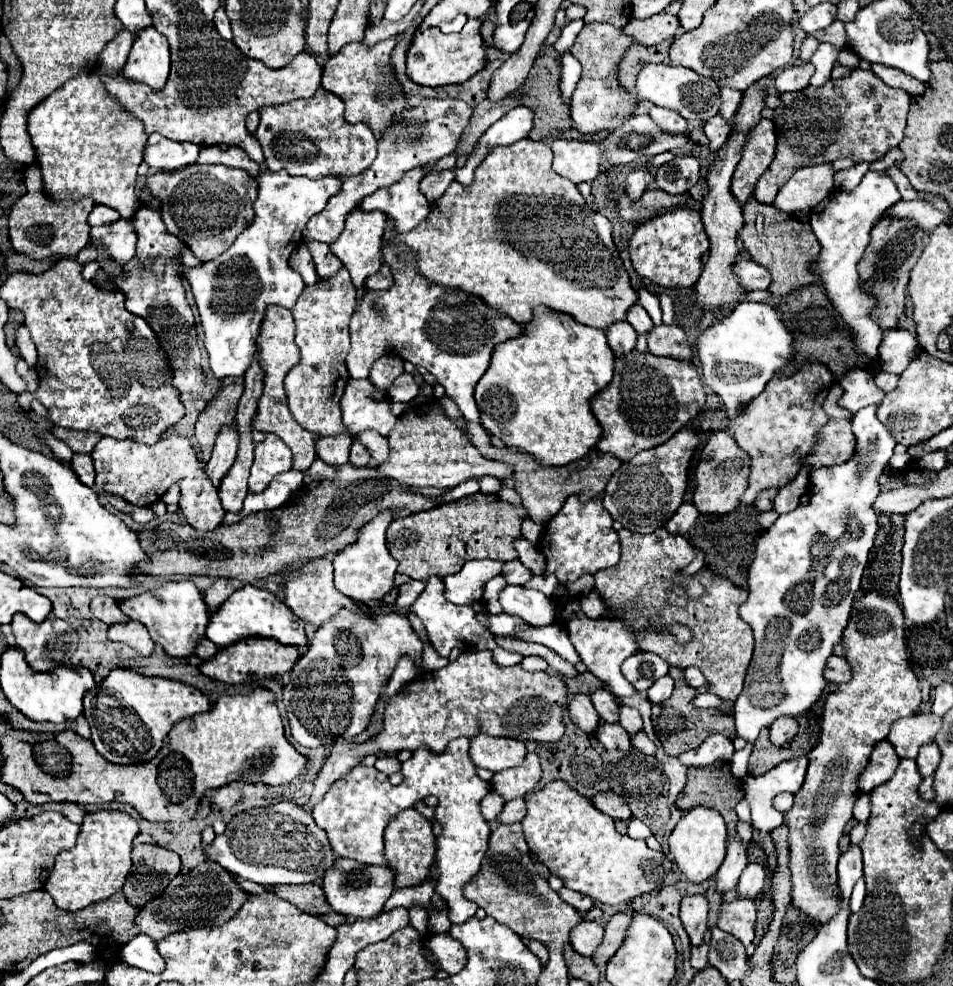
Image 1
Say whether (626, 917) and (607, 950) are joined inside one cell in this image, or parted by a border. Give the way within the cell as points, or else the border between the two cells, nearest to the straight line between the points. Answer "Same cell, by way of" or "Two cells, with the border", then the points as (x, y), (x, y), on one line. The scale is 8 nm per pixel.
Same cell, by way of (616, 935)

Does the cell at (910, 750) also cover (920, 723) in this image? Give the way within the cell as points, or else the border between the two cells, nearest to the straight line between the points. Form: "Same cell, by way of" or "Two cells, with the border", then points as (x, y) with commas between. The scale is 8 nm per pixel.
Same cell, by way of (916, 737)

